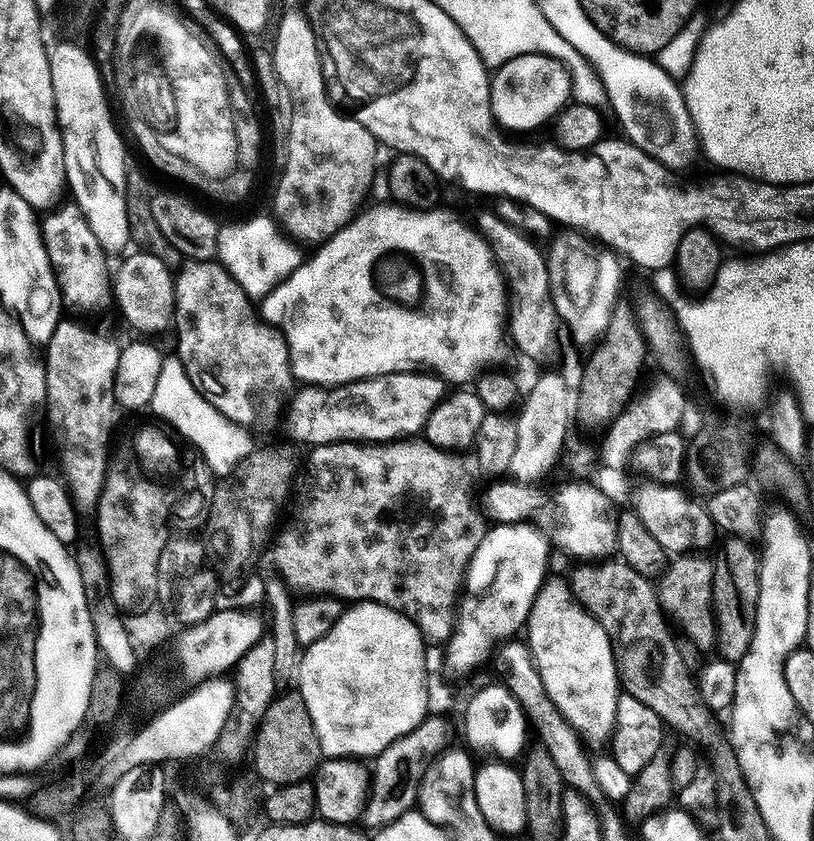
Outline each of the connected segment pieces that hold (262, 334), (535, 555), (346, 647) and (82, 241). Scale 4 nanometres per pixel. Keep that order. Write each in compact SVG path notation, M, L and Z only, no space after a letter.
M185 259L174 279L174 352L180 357L188 376L196 376L196 368L204 368L208 360L220 360L220 364L260 364L260 368L284 368L284 351L288 349L284 337L275 327L257 320L253 301L223 264L215 259Z
M530 522L516 524L496 524L489 527L478 544L472 556L484 556L479 548L484 544L492 544L492 560L496 560L496 568L500 568L500 600L528 600L528 606L533 608L533 600L537 591L544 583L548 571L548 558L552 544L547 536Z
M369 600L355 603L352 607L345 609L333 628L324 637L303 649L300 658L298 677L298 684L300 685L298 685L298 691L302 702L306 702L306 710L310 710L310 718L314 722L314 730L320 739L320 751L325 757L364 758L362 756L369 756L369 758L375 758L379 756L382 750L386 750L386 746L390 746L398 738L410 734L410 730L414 730L422 723L429 715L427 694L428 679L430 676L426 671L425 651L426 641L413 620L406 618L401 612L394 611L393 608L387 608L386 606L375 604Z
M67 202L61 208L53 207L47 213L48 217L43 218L39 225L41 235L44 237L46 254L52 263L52 273L56 275L56 284L60 287L60 298L65 305L77 304L80 308L92 308L95 304L104 304L110 300L110 268L108 272L108 262L103 246L94 238L94 230L86 222L82 210L75 202Z

